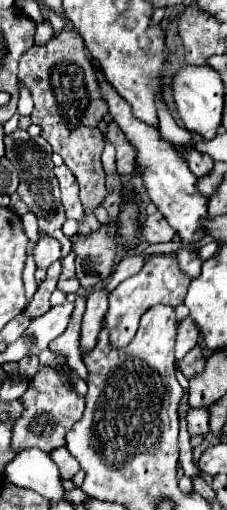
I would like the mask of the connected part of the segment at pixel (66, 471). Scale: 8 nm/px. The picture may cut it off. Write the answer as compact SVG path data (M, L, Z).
M65 447L53 449L49 455L51 455L51 459L57 463L59 473L61 473L63 479L71 479L71 477L79 471L79 463L75 461L75 457L71 457L71 453L69 453Z

